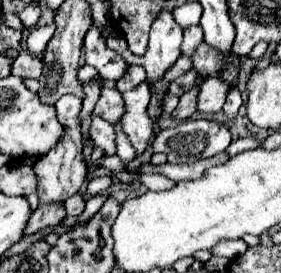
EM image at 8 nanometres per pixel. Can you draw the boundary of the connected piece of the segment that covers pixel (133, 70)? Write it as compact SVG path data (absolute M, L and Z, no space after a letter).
M128 64L128 72L116 82L116 90L126 92L126 90L134 88L140 82L144 82L144 68L140 68L136 64Z

